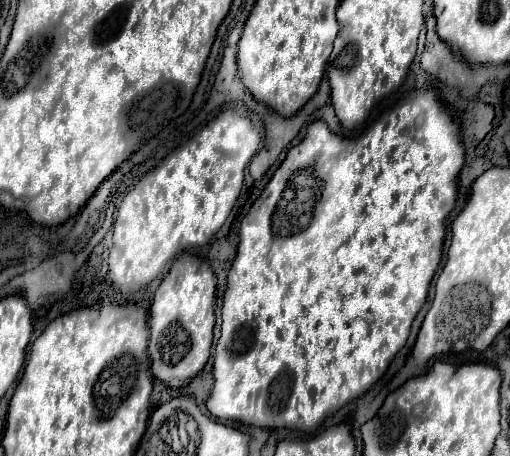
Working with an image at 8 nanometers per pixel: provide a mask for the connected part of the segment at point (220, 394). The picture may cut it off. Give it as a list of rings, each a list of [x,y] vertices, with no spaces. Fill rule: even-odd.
[[[430,89],[414,91],[404,103],[394,111],[380,117],[366,133],[354,141],[340,139],[322,121],[310,125],[308,135],[302,143],[292,147],[284,163],[276,169],[270,183],[256,199],[248,215],[240,225],[240,245],[236,259],[228,271],[228,287],[222,305],[222,335],[216,345],[214,357],[214,387],[206,401],[208,411],[218,419],[244,421],[246,425],[278,429],[281,427],[304,430],[311,436],[316,433],[324,419],[344,407],[348,401],[366,393],[388,369],[394,355],[404,347],[410,325],[424,305],[430,289],[430,281],[440,265],[442,243],[444,243],[444,219],[456,203],[456,177],[464,165],[464,147],[460,139],[460,129],[448,115],[448,111],[438,103]]]

